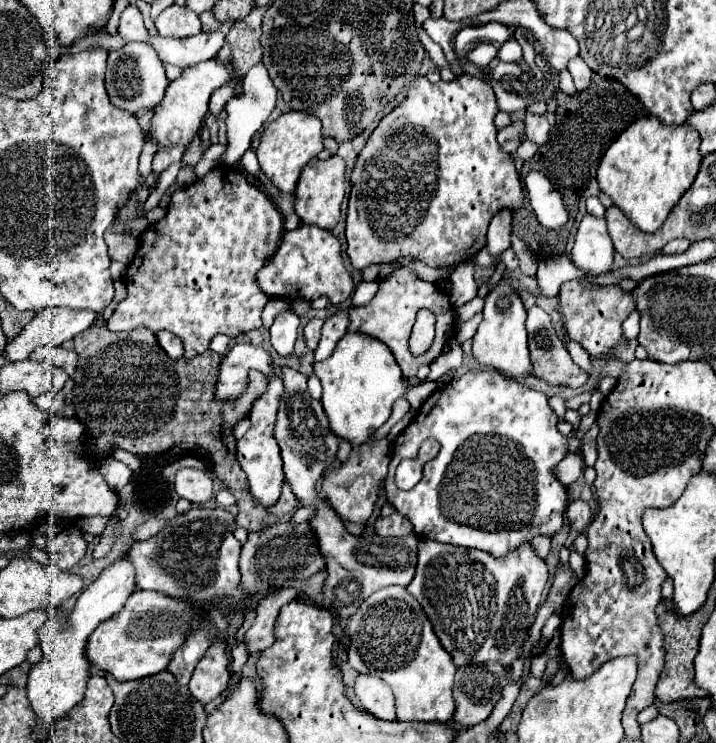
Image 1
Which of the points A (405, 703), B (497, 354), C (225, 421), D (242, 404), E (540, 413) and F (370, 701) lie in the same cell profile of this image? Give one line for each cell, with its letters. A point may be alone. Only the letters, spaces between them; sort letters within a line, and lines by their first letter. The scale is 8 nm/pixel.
A
B
C D
E
F

